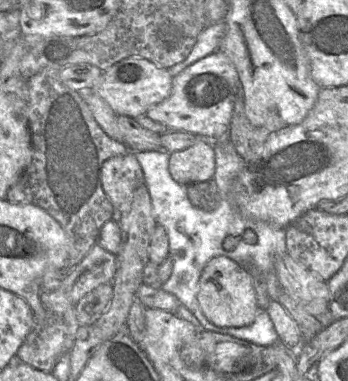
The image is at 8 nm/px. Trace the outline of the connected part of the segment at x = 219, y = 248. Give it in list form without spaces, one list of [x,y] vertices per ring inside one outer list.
[[[214,140],[215,173],[211,180],[218,191],[217,206],[211,211],[195,208],[187,197],[186,186],[176,182],[169,172],[170,154],[167,151],[133,152],[144,174],[144,185],[149,192],[153,215],[157,225],[167,232],[169,256],[173,263],[170,277],[160,289],[175,295],[200,322],[199,328],[219,334],[229,335],[252,342],[259,346],[270,346],[279,341],[270,316],[263,310],[257,314],[254,322],[244,327],[218,327],[211,323],[201,311],[197,299],[199,279],[206,263],[213,257],[225,256],[243,268],[246,264],[255,264],[263,273],[273,271],[277,257],[287,254],[284,228],[240,214],[229,201],[230,189],[244,167],[245,161],[236,152],[230,141]]]

